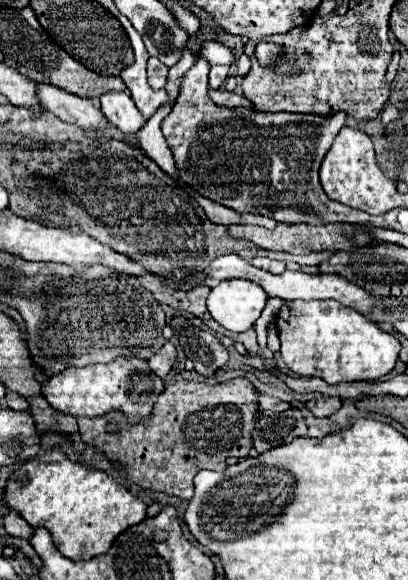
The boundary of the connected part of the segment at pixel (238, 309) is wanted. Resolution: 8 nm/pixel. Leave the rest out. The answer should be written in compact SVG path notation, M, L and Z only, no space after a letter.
M225 279L211 289L207 309L219 325L241 333L259 319L267 299L267 293L257 283L247 279Z

